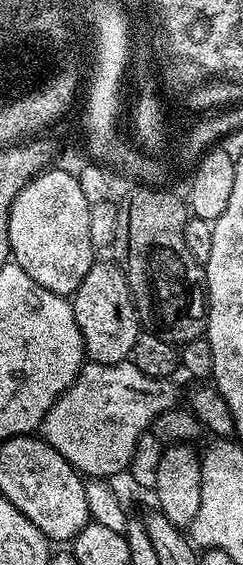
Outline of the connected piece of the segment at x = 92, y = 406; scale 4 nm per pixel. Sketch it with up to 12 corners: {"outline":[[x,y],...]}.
{"outline":[[131,360],[85,364],[43,440],[88,479],[123,474],[177,404]]}

